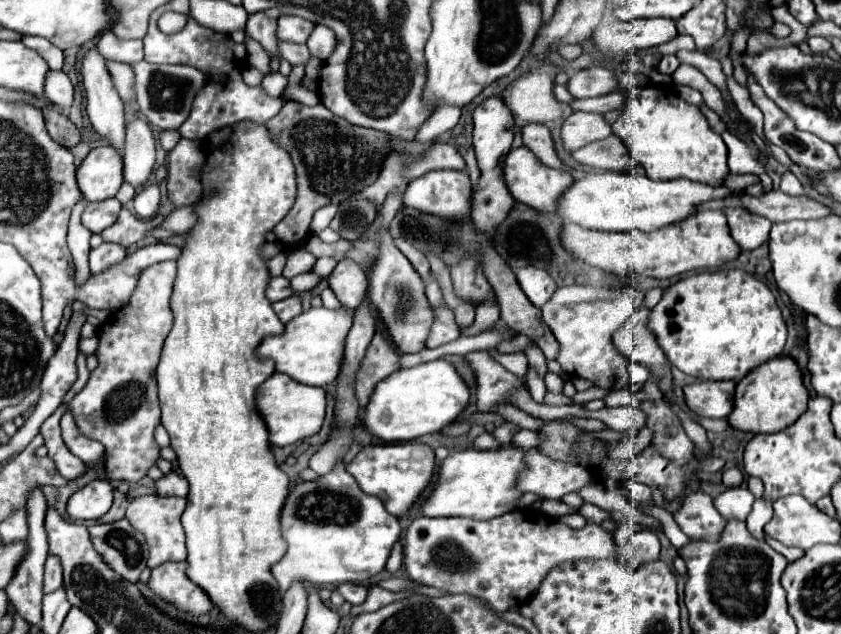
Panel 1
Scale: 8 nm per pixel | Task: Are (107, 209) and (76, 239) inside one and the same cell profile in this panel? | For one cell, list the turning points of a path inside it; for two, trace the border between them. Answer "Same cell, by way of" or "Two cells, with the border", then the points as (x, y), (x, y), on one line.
Two cells, with the border (87, 203), (86, 209), (82, 214), (81, 221), (82, 224), (88, 230), (90, 230), (90, 232), (93, 235)

